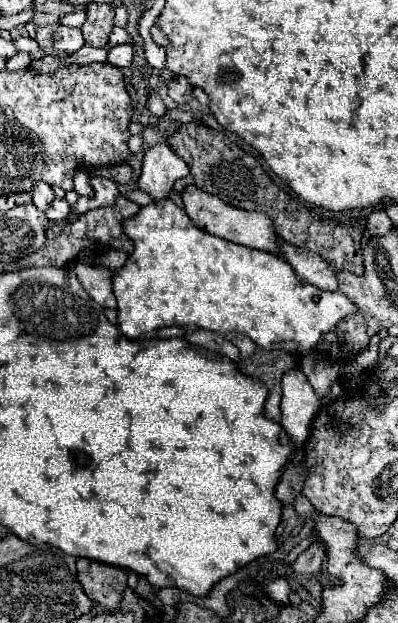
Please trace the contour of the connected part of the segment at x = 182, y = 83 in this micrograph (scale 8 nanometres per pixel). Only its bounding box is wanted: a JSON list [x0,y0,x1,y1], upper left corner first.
[168,76,192,104]

